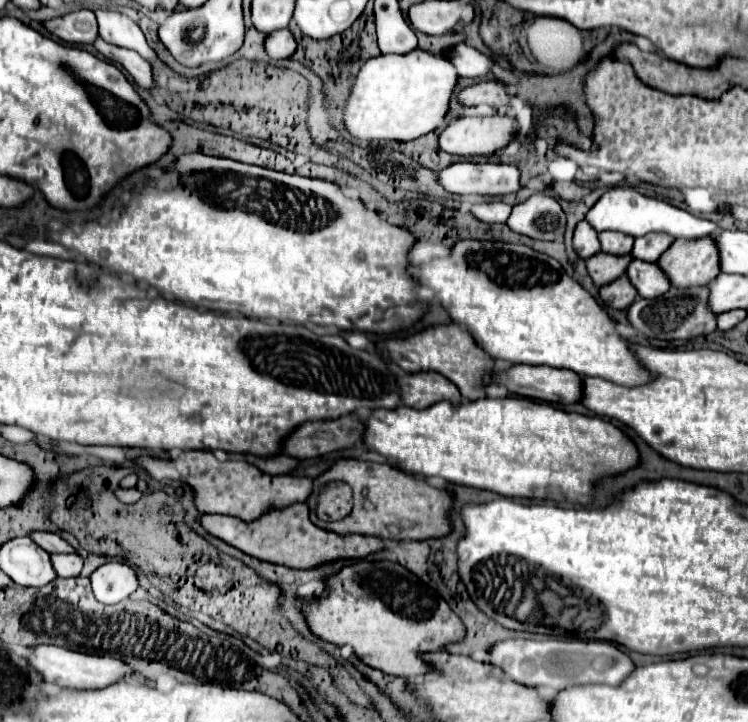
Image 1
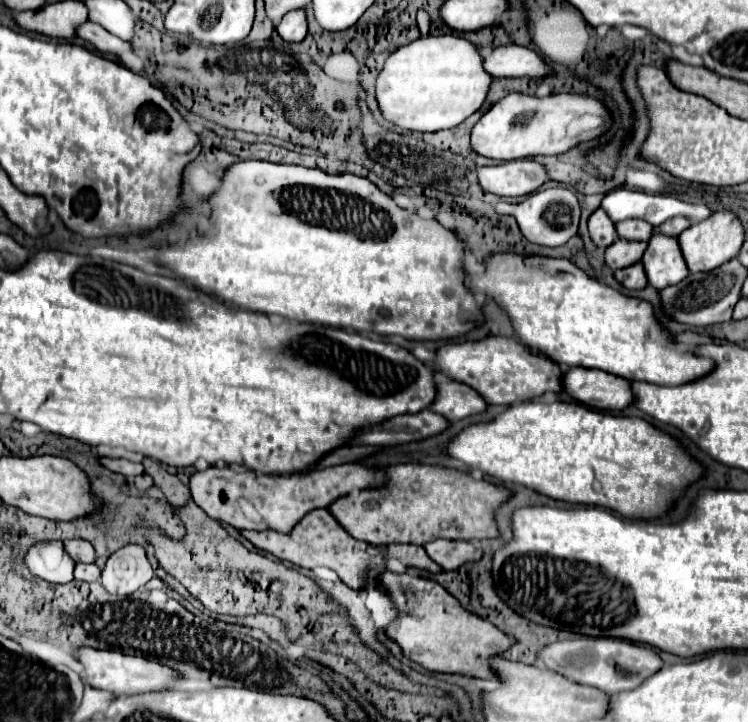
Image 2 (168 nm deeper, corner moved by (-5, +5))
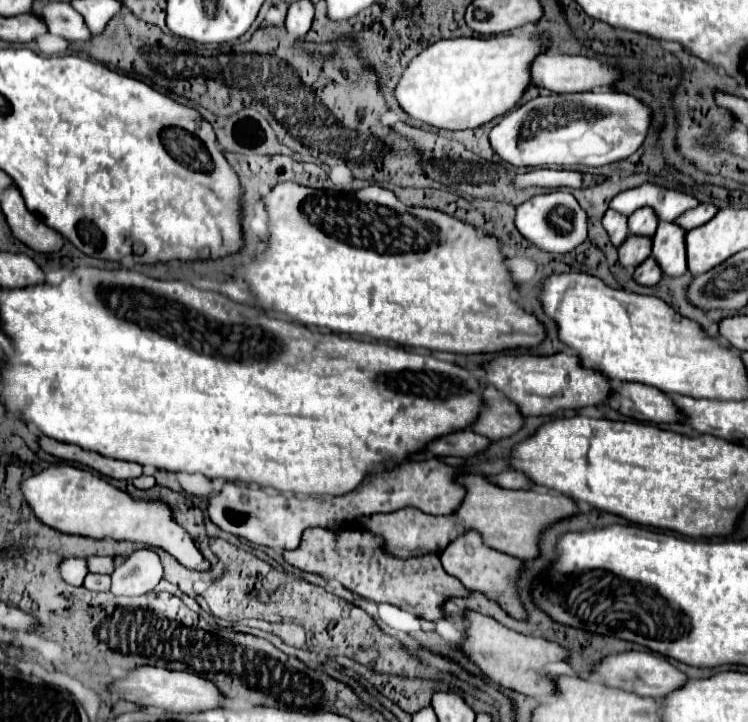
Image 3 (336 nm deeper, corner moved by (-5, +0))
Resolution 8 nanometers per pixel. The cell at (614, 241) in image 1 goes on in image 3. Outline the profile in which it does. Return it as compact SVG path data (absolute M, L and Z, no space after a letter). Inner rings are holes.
M640 208L628 218L628 230L632 236L648 236L652 238L658 226L658 218L652 208Z

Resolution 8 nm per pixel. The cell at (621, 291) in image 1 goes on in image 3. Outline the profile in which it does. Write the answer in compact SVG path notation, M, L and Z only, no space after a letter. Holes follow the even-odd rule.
M652 256L650 258L646 258L636 270L634 270L634 282L638 282L640 286L654 286L660 278L662 278L662 274L660 274L660 268L658 268L658 264L656 264L656 260L652 260Z

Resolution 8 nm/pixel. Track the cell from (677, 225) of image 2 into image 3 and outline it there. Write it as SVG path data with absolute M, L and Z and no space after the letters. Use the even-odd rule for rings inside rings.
M700 204L698 208L688 210L682 216L678 216L676 224L680 228L684 228L684 230L692 230L692 228L698 228L698 226L710 222L716 216L716 212L718 212L716 206L712 206L712 204Z

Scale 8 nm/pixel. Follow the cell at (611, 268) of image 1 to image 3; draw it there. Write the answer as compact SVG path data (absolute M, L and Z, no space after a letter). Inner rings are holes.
M628 236L624 244L618 248L618 262L624 268L636 268L650 256L650 252L652 252L652 238Z

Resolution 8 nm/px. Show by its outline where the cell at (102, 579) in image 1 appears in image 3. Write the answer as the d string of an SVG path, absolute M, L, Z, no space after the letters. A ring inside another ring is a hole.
M148 548L134 550L112 572L112 592L116 596L142 596L162 580L162 564L158 554Z

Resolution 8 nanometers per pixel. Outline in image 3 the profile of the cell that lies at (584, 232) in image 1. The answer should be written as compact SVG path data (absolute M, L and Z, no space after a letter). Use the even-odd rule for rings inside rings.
M608 210L608 212L604 214L604 218L602 218L602 226L604 226L604 230L608 232L612 246L616 246L616 248L618 248L618 246L626 240L626 236L628 236L626 220L628 220L626 216L622 216L622 214L614 212L614 210Z

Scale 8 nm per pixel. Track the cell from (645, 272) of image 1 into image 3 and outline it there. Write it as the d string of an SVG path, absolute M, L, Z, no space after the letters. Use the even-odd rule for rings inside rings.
M672 222L658 224L658 230L652 238L652 258L660 264L662 276L666 278L678 278L688 272L684 236L686 232Z

